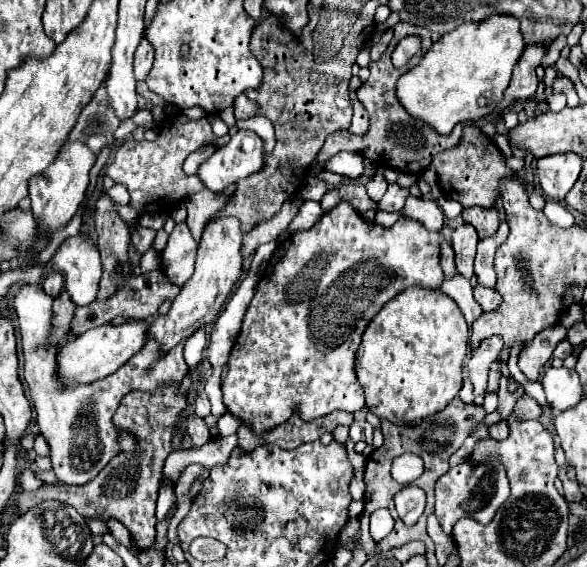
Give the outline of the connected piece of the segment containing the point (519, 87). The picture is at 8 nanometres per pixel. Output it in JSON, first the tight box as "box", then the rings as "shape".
{"box":[497,45,547,113],"shape":[[[537,45],[525,47],[525,51],[513,71],[511,83],[505,89],[503,101],[497,105],[497,113],[501,113],[503,109],[507,109],[511,103],[515,103],[519,99],[527,99],[527,97],[535,95],[535,89],[539,85],[535,71],[541,65],[541,59],[545,53],[547,53],[547,47],[537,47]]]}

